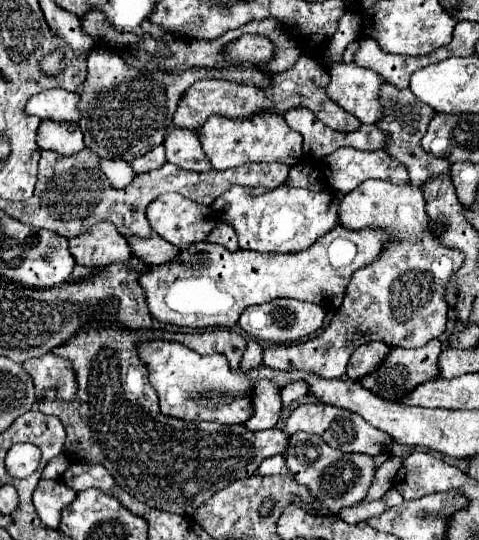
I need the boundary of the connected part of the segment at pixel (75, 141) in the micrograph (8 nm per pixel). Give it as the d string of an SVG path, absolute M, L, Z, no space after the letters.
M42 121L36 137L40 149L56 151L60 155L76 155L84 149L82 133L78 125L60 125L54 121Z

